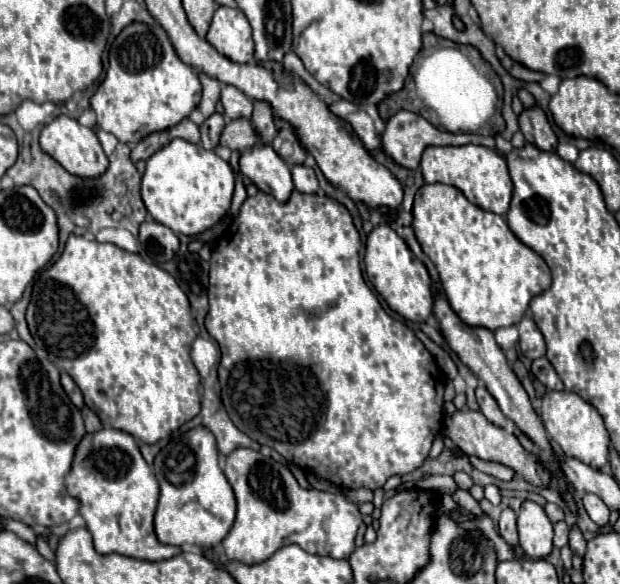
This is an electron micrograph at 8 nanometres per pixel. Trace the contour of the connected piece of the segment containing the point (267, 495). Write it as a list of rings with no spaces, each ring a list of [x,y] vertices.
[[[244,446],[228,454],[224,474],[238,504],[236,522],[222,540],[228,560],[252,566],[268,560],[280,546],[288,544],[298,544],[308,554],[330,558],[348,558],[354,552],[354,538],[362,524],[362,514],[342,494],[304,490],[284,464]]]

